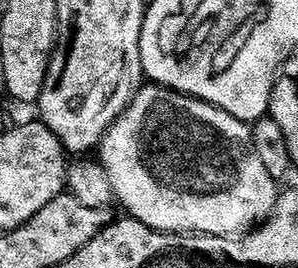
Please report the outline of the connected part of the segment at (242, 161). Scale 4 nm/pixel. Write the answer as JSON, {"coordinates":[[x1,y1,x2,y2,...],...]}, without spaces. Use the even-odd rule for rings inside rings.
{"coordinates":[[145,82,138,87,136,94,129,99,129,104,117,115,113,125,105,132,99,145,100,152,99,162,103,166,103,170,107,170,107,178,111,182,111,190,116,203,121,203,129,211,126,213,132,219,143,222,148,228,154,228,160,232,179,232,182,234,203,232,206,236,236,236,268,220,269,215,273,212,273,207,277,205,278,181,269,173,267,166,263,166,262,159,255,152,250,125,244,120,227,114,223,109,216,108,213,104,196,100,194,96,184,96,182,92,174,92,173,89,165,88,162,84]]}

